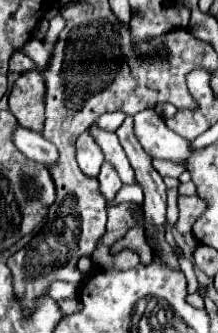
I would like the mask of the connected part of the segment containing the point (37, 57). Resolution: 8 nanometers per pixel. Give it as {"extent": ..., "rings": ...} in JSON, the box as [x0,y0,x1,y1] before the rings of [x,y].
{"extent":[18,38,51,69],"rings":[[[31,38],[18,51],[29,56],[37,67],[46,69],[51,59],[51,52],[46,49],[46,46],[41,40]]]}

